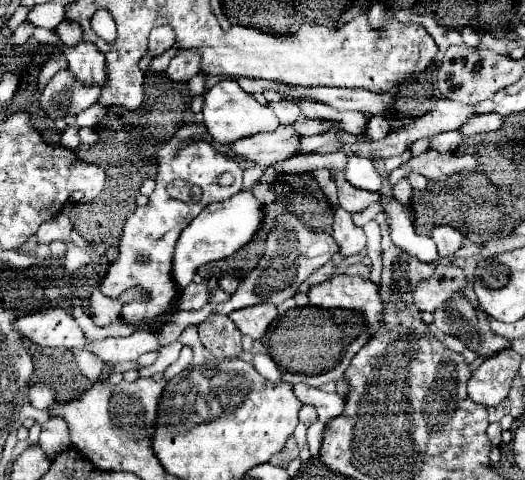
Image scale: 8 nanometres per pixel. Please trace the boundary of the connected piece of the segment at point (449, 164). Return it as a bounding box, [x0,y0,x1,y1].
[389,149,475,185]

